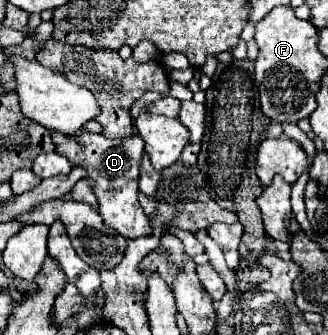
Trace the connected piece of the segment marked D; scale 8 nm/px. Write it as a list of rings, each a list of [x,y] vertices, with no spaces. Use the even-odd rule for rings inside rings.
[[[52,133],[56,151],[72,165],[82,165],[88,169],[88,175],[96,183],[96,199],[98,199],[98,213],[102,215],[104,223],[120,233],[126,239],[136,239],[136,237],[146,237],[152,235],[152,227],[148,217],[144,215],[140,201],[138,201],[138,173],[140,173],[140,159],[144,153],[144,141],[140,135],[124,137],[124,139],[108,139],[104,135],[96,133],[80,133],[80,143],[72,137],[64,137],[60,133]]]

